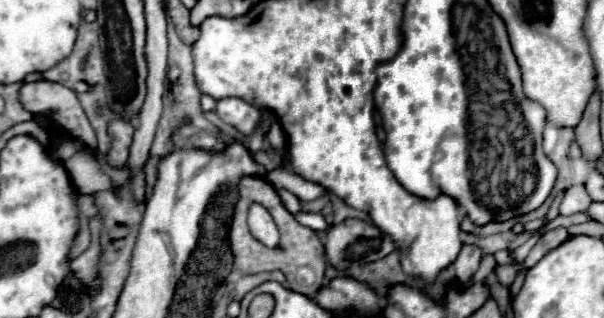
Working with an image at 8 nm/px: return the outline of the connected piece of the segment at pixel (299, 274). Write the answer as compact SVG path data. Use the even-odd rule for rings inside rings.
M243 176L239 180L239 200L235 204L233 210L233 220L229 226L229 246L235 258L235 268L241 270L243 274L259 274L259 272L269 272L269 270L281 270L289 282L289 288L293 292L305 294L309 298L315 296L315 292L319 292L325 286L325 256L323 256L323 244L321 240L315 236L313 230L301 226L295 216L283 206L277 190L265 180L265 178L257 178L257 176ZM251 202L259 202L263 204L269 214L273 216L273 220L277 222L277 228L281 232L281 248L267 248L265 244L261 244L257 238L253 238L253 234L249 232L247 226L247 206Z

